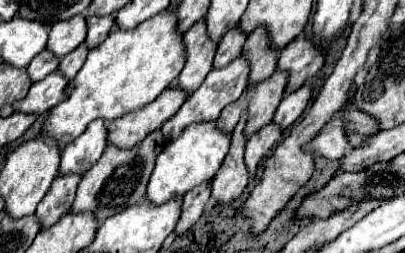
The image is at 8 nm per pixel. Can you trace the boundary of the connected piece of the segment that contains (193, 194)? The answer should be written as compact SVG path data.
M210 183L202 185L202 187L194 187L194 191L188 191L182 199L182 213L180 219L174 227L174 235L180 237L184 235L202 215L206 201L210 199Z

